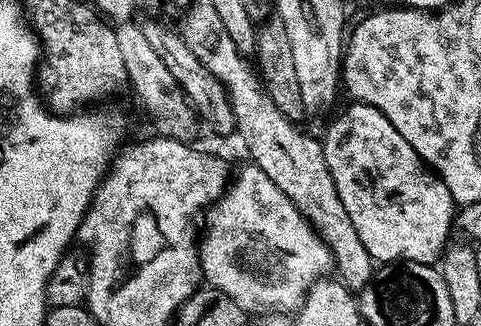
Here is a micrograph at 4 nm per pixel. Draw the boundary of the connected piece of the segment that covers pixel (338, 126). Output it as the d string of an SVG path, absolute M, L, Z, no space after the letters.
M353 103L350 106L346 113L334 119L333 126L323 136L323 144L331 179L335 179L339 199L343 199L347 215L351 215L351 223L355 223L355 231L359 231L363 247L367 247L377 263L414 261L434 264L445 252L450 240L449 229L451 233L455 225L455 202L451 191L447 191L441 178L421 160L415 147L411 147L411 143L407 143L395 127L391 127L391 119L370 105Z

